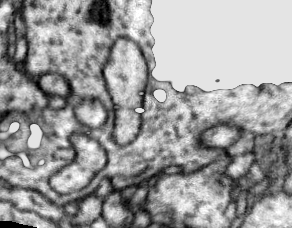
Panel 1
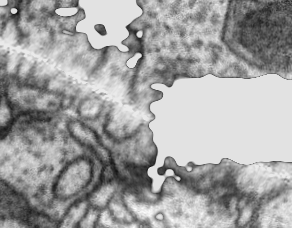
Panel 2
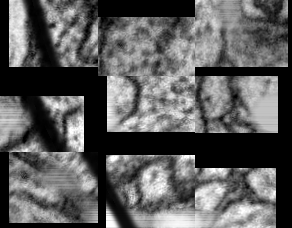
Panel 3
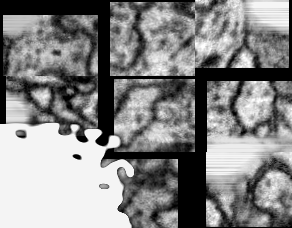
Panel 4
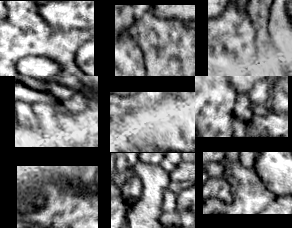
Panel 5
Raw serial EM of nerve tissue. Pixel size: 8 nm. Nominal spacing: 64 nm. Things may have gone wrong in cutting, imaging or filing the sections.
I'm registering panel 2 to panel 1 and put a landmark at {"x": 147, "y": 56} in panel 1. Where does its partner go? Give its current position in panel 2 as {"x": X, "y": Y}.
{"x": 143, "y": 45}

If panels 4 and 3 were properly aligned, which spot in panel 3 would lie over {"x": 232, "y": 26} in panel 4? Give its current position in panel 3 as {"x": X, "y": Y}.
{"x": 211, "y": 28}

